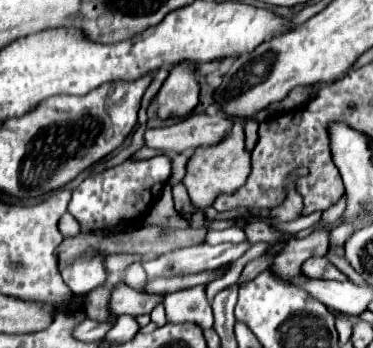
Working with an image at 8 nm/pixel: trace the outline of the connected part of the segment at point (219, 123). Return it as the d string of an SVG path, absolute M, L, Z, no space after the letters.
M190 115L176 125L146 129L144 145L166 153L190 153L202 145L214 145L230 131L232 121L210 115Z

